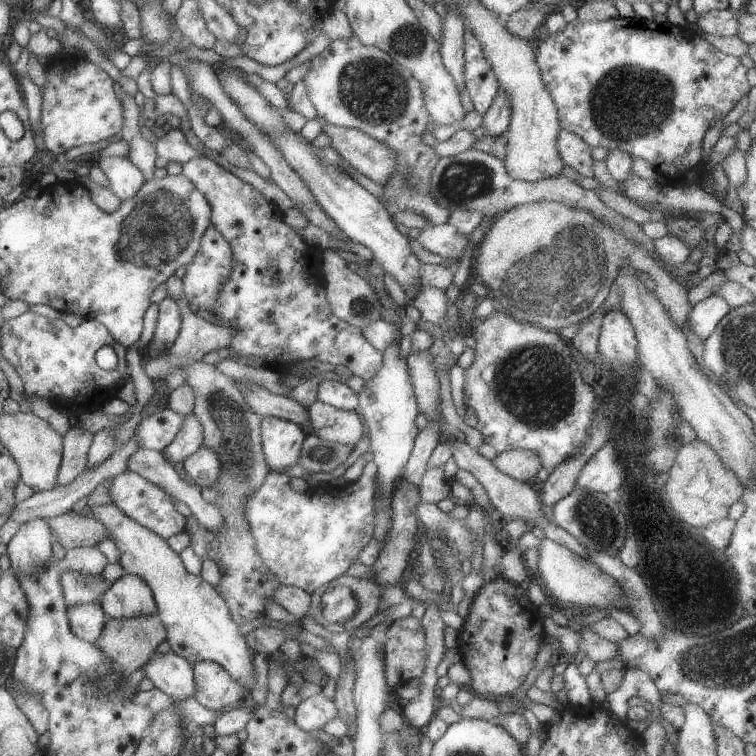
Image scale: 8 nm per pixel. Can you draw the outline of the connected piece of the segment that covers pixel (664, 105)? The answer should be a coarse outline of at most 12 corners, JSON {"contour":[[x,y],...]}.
{"contour":[[691,26],[536,42],[559,126],[701,186],[750,90]]}

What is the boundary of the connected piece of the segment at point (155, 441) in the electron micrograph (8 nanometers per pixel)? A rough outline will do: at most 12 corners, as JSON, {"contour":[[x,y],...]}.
{"contour":[[171,407],[142,422],[137,440],[165,452],[188,417]]}

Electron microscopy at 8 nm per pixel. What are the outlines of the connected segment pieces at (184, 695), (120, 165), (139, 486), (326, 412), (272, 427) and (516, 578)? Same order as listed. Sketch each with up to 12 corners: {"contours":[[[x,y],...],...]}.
{"contours":[[[156,654],[147,678],[178,703],[197,696],[195,666]],[[102,156],[111,188],[126,201],[146,185],[128,156]],[[128,470],[114,479],[114,501],[168,541],[186,531],[178,500]],[[319,399],[309,410],[316,434],[357,445],[365,418]],[[269,417],[263,440],[269,466],[302,460],[309,434],[300,424]],[[530,531],[507,548],[499,562],[502,577],[529,582],[522,563],[528,548],[541,541]]]}

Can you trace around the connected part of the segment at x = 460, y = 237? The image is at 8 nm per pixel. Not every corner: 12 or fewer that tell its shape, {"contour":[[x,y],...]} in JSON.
{"contour":[[451,223],[426,228],[416,240],[449,259],[466,254],[468,235]]}

